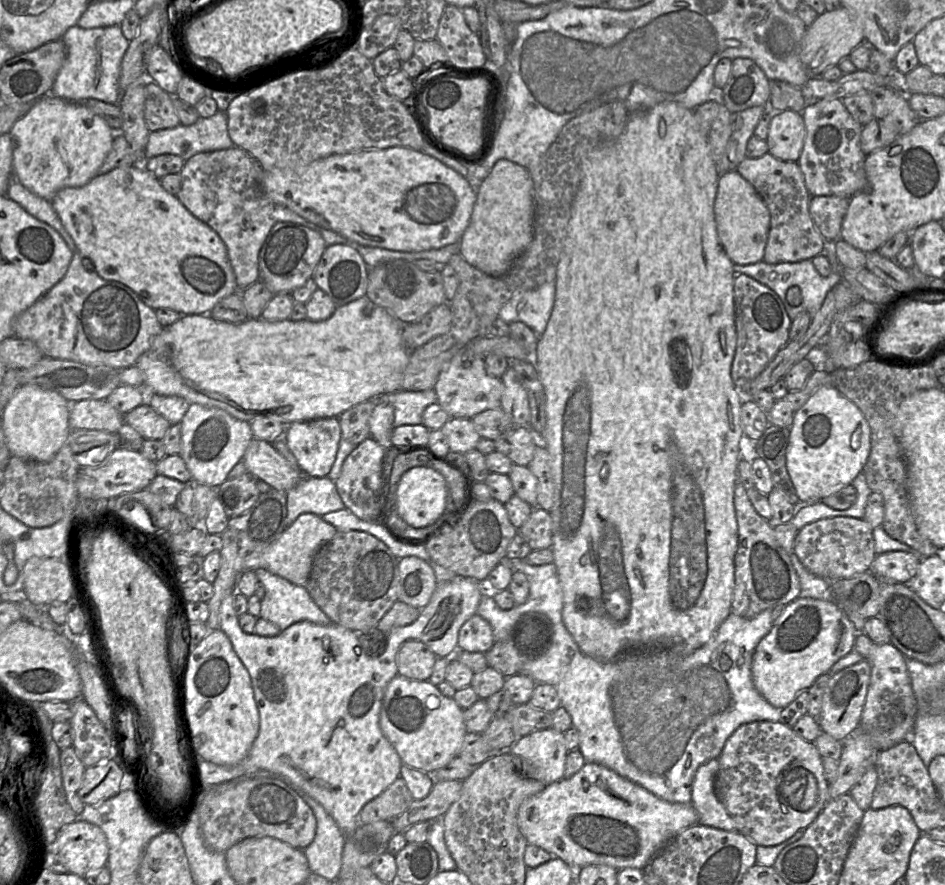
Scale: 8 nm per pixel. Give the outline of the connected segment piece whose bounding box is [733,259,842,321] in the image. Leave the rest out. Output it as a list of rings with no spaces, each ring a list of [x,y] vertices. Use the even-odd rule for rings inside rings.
[[[811,259],[798,262],[781,262],[777,264],[768,264],[763,260],[748,265],[734,263],[733,270],[735,274],[745,274],[750,276],[772,289],[781,299],[791,321],[794,320],[801,312],[807,312],[812,319],[822,307],[828,292],[837,283],[842,281],[842,271],[839,271],[838,268],[832,267],[832,271],[829,276],[823,277],[815,269]],[[793,286],[797,286],[801,290],[802,302],[798,306],[790,305],[786,299],[787,290]]]

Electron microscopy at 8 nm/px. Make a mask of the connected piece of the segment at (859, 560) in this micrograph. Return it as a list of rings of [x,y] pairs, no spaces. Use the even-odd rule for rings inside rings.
[[[843,516],[823,518],[806,524],[797,532],[794,539],[793,551],[807,570],[826,581],[851,578],[855,575],[868,572],[877,556],[871,525],[864,518],[858,519]]]

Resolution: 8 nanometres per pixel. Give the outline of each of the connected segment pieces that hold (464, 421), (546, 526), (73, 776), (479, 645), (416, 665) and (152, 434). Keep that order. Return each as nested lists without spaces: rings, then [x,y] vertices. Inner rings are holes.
[[[450,418],[440,430],[447,438],[450,451],[456,453],[476,449],[481,438],[470,418]]]
[[[534,507],[518,531],[532,550],[552,548],[552,519],[548,511]]]
[[[72,746],[61,750],[60,764],[63,787],[68,803],[70,804],[73,811],[77,815],[80,815],[84,810],[85,804],[79,798],[78,790],[82,785],[86,767],[78,758]]]
[[[478,613],[470,617],[458,633],[458,650],[486,653],[494,643],[491,625]]]
[[[419,640],[405,641],[396,656],[398,674],[411,680],[427,681],[438,657]]]
[[[145,401],[124,415],[124,422],[144,439],[162,439],[171,424]]]

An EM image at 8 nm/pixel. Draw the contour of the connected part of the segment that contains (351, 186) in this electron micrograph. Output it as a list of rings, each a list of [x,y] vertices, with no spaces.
[[[407,147],[334,154],[303,169],[263,171],[262,189],[275,205],[283,205],[356,244],[403,252],[438,249],[459,241],[477,197],[467,178]]]

